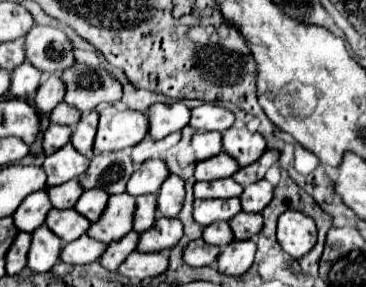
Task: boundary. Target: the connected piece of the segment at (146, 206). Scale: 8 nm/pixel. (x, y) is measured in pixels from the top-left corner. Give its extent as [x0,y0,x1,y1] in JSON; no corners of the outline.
[134,195,156,233]

